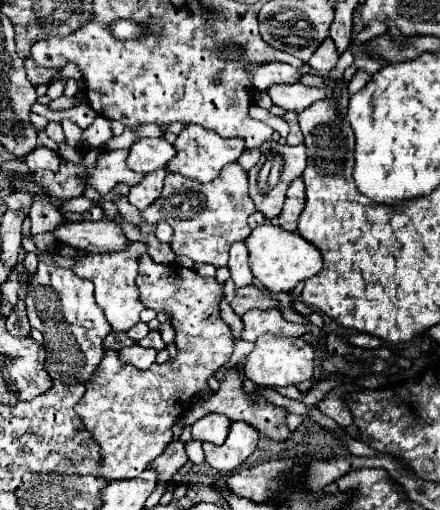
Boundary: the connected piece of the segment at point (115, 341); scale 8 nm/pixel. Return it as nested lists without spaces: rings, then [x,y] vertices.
[[[111,332],[111,336],[105,336],[103,344],[105,344],[105,348],[125,348],[125,346],[133,346],[137,342],[131,340],[127,336],[127,332]]]

